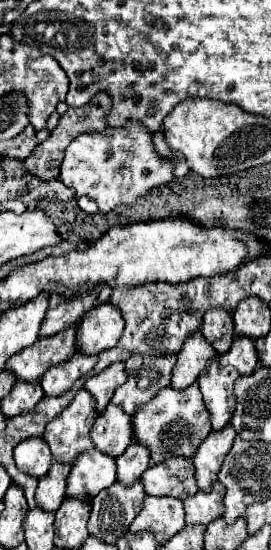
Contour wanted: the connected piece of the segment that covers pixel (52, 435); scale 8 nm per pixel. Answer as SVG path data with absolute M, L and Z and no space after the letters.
M80 390L68 408L56 416L44 432L44 440L52 450L52 458L64 464L74 464L76 458L94 448L90 428L98 418L94 398Z

